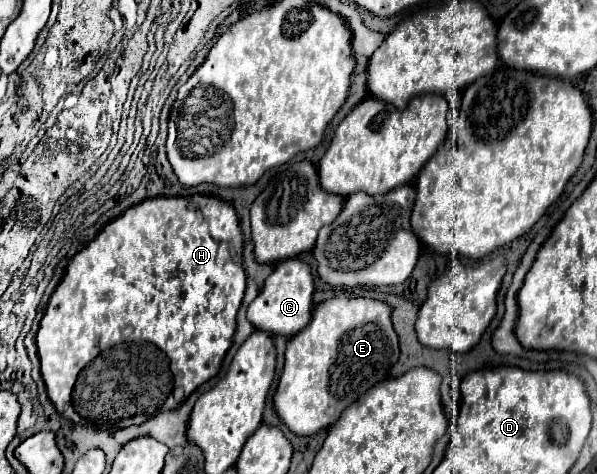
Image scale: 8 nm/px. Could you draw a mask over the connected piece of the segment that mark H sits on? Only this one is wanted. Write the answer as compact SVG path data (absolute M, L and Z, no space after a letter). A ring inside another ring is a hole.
M194 194L194 196L156 196L148 198L136 206L130 206L124 214L106 224L99 234L74 256L66 269L62 282L54 290L48 300L44 318L40 320L40 328L36 332L36 346L42 364L42 378L48 390L48 398L56 406L56 410L72 420L78 426L92 430L108 430L116 432L118 428L128 428L134 424L142 424L154 418L160 412L178 408L200 384L218 374L220 362L226 350L232 344L232 336L236 330L236 312L244 298L246 290L246 272L242 266L242 232L238 226L236 210L214 196ZM138 344L138 350L112 350L116 346Z

